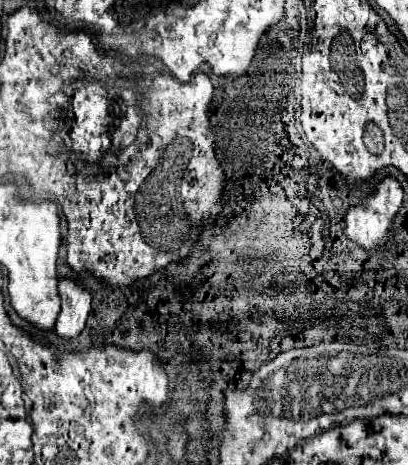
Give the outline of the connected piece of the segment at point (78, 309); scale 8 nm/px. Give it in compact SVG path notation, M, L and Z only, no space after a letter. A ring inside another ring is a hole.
M60 278L58 290L62 300L62 312L56 322L56 334L64 342L70 342L76 336L80 336L80 332L86 326L92 294L80 284L80 280L70 280L70 278Z

